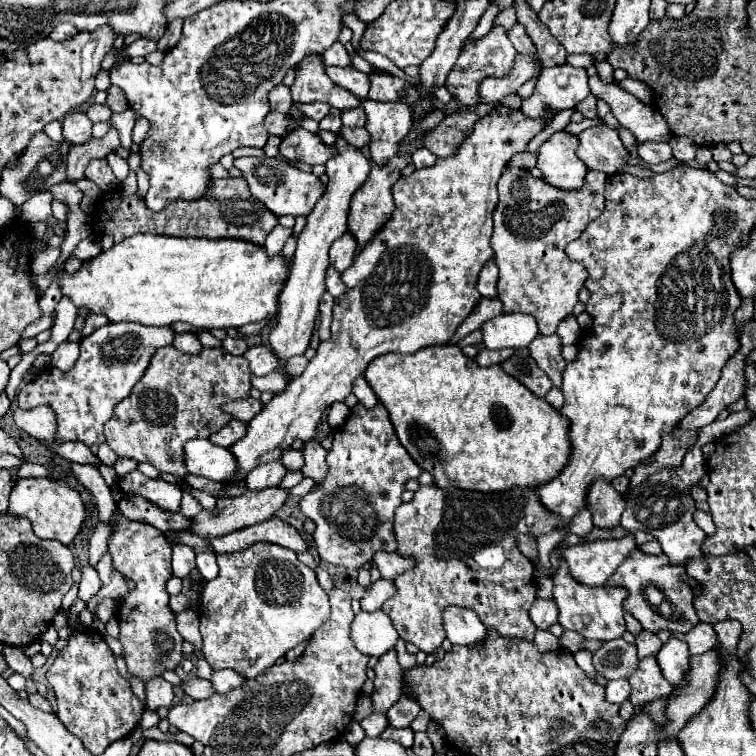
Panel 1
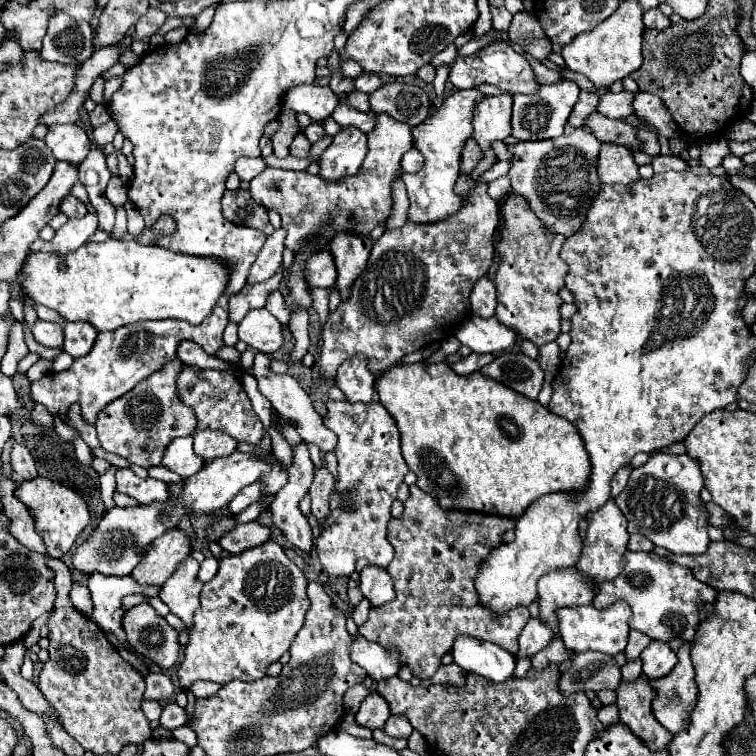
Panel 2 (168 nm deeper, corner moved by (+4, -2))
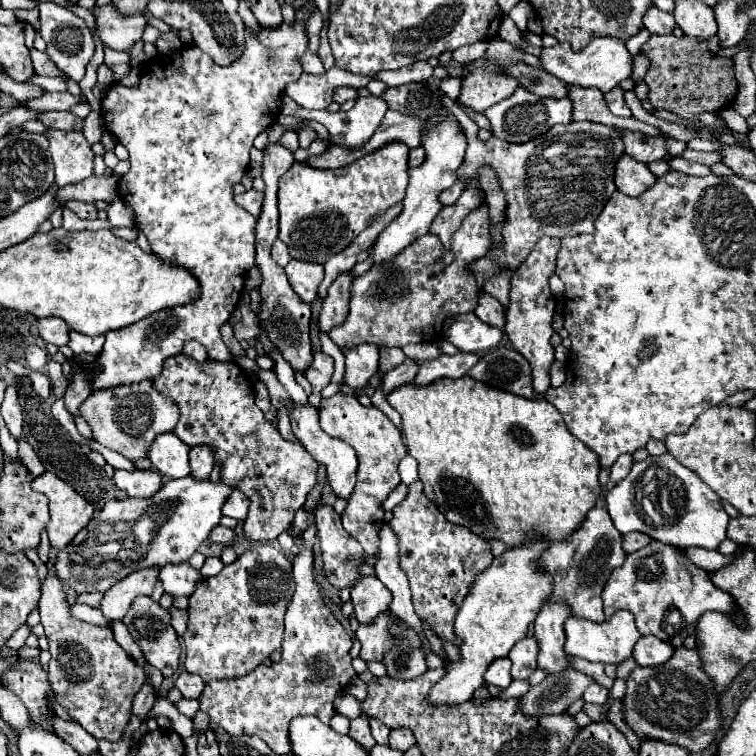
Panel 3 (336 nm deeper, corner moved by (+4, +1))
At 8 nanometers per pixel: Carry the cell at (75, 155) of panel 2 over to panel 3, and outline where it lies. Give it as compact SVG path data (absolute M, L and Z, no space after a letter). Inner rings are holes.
M24 122L20 128L28 132L44 134L50 142L50 154L56 168L54 184L64 188L68 184L82 182L92 176L94 170L94 152L84 138L82 132L62 132L54 128L46 128L40 122Z

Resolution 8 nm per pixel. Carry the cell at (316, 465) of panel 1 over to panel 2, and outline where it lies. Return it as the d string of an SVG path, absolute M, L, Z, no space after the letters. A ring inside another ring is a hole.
M320 467L314 471L314 481L310 485L310 499L312 499L312 513L316 515L318 521L322 521L328 515L328 501L330 501L330 491L334 487L334 477L326 467Z

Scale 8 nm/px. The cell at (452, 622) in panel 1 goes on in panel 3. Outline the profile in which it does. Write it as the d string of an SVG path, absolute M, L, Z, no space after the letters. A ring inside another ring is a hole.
M498 658L496 662L492 662L492 666L488 666L486 674L484 674L484 684L486 686L496 686L500 690L508 688L512 682L510 678L510 662L508 658Z

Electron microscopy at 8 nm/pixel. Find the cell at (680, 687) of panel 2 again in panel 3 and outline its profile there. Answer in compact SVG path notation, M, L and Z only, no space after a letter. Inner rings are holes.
M680 646L668 662L654 668L636 666L626 678L626 694L622 698L624 722L642 740L652 738L678 744L690 752L706 750L722 728L720 702L712 680L700 670L700 654L696 648Z

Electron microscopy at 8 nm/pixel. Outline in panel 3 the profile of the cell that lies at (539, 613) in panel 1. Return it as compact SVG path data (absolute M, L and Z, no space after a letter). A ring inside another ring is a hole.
M524 638L520 644L512 648L512 654L508 654L512 662L512 680L524 680L536 670L536 656L538 656L538 642L536 638Z

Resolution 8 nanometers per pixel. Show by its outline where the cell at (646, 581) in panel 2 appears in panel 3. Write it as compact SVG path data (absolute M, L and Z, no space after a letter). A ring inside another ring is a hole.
M656 540L628 554L624 564L612 570L602 592L602 602L606 620L616 610L628 610L634 614L640 634L652 634L674 648L680 648L684 640L696 632L696 622L704 612L732 614L732 596L716 588L706 570L690 562L684 550Z

